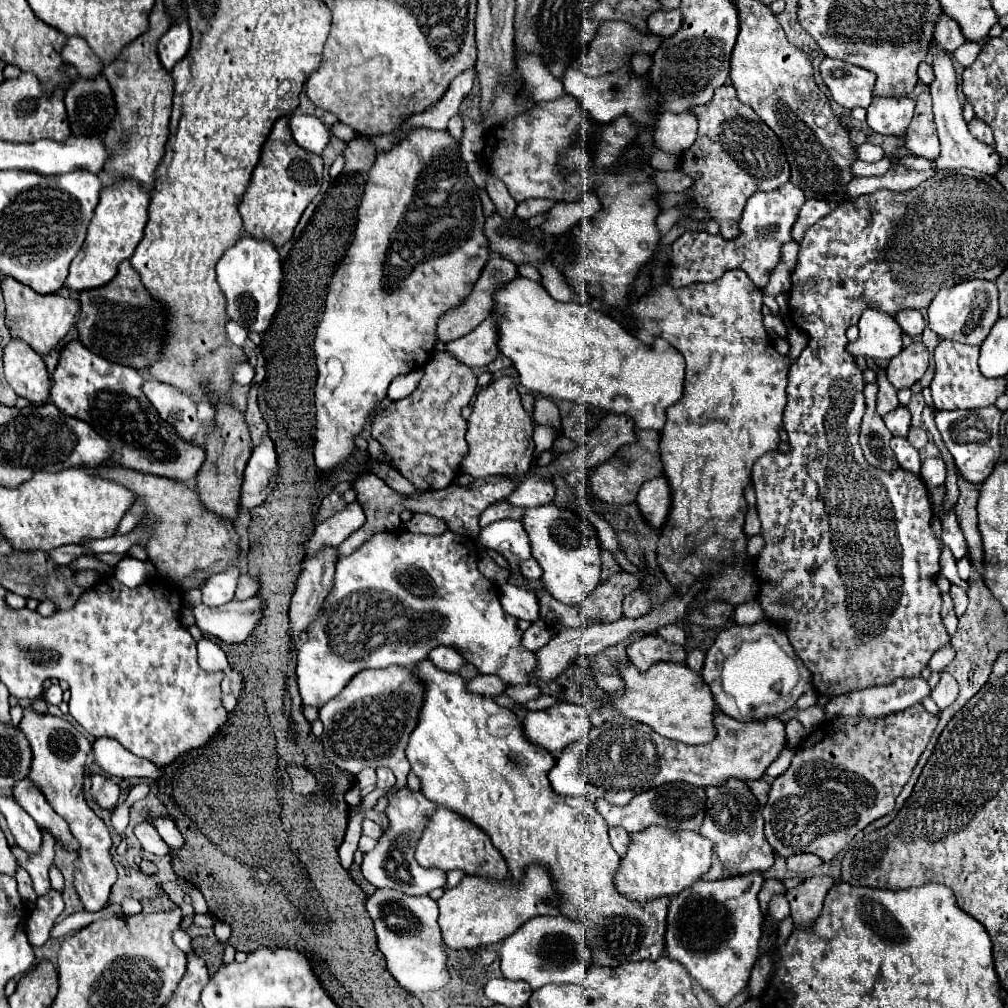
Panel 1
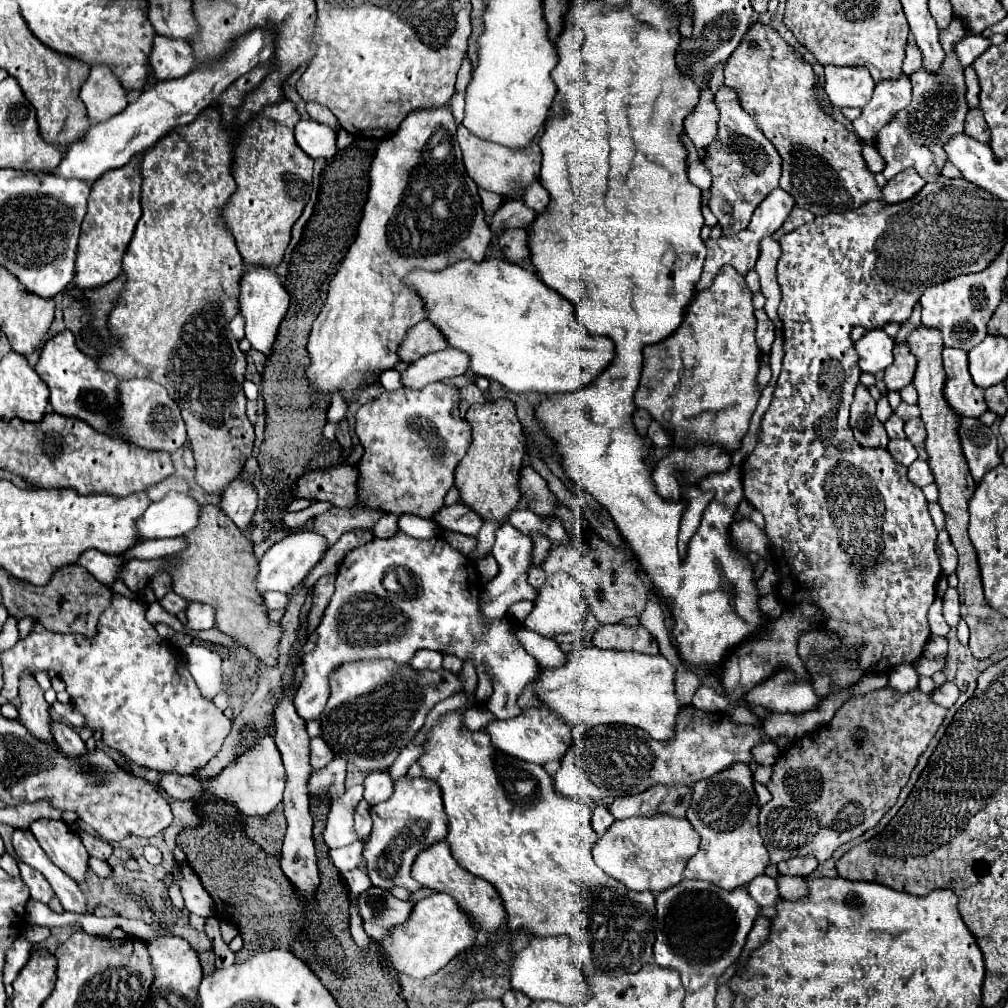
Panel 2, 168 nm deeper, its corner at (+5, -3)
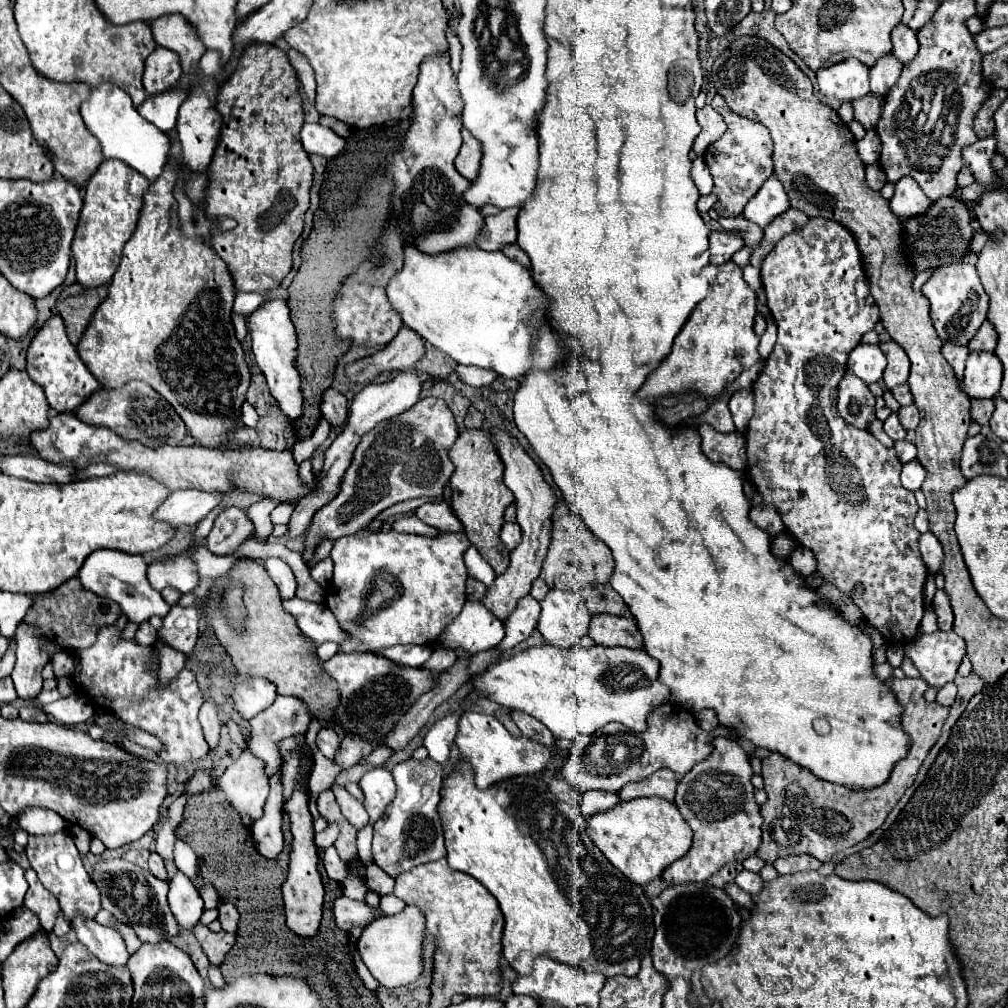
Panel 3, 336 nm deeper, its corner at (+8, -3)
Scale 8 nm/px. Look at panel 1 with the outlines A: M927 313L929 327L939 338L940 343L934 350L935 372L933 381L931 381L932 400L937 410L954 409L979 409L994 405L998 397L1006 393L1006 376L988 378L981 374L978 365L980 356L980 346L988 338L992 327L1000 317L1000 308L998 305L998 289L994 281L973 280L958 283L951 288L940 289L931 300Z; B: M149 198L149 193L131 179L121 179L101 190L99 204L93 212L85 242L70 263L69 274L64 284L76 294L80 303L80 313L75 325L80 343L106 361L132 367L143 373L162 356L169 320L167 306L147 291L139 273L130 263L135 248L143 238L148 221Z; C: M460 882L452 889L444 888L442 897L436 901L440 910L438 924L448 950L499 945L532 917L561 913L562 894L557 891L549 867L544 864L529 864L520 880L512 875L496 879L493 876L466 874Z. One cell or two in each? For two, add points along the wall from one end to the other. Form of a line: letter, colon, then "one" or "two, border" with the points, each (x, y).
A: two, border (941, 339), (960, 342), (979, 346)
B: two, border (129, 260), (125, 259), (117, 267), (117, 272), (109, 282), (75, 293)
C: one

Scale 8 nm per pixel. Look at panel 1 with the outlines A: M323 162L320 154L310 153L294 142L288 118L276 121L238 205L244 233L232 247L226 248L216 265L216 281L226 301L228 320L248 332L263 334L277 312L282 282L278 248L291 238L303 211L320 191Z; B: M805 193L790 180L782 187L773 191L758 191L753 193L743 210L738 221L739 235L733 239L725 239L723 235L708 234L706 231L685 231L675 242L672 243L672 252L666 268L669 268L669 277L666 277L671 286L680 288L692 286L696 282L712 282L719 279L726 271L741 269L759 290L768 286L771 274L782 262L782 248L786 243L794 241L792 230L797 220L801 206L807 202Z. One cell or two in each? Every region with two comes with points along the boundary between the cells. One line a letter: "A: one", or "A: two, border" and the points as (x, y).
A: two, border (244, 233), (248, 233), (256, 238), (268, 238), (278, 247)
B: one

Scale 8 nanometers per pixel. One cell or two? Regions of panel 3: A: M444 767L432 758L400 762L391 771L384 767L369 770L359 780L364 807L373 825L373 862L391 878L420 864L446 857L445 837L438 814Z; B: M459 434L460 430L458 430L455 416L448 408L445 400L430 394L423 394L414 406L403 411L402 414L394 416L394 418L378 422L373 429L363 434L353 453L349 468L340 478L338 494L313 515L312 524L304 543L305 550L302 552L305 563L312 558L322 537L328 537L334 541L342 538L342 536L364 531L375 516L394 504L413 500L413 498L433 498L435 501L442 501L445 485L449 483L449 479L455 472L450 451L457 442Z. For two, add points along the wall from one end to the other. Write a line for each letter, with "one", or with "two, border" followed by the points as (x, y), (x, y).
A: two, border (391, 771), (395, 785), (393, 799), (378, 818), (371, 823)
B: one

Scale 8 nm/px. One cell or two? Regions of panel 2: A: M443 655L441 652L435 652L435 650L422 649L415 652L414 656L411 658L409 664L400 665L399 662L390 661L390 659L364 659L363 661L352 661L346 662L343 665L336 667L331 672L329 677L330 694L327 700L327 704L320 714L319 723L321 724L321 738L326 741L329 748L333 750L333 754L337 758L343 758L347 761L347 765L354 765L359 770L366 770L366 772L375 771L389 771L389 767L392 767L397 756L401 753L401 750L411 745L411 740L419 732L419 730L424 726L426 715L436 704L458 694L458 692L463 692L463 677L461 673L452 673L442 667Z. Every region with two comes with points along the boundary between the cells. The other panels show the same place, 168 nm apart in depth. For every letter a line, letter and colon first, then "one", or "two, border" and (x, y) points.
A: two, border (409, 663), (414, 669), (437, 669), (443, 667)

